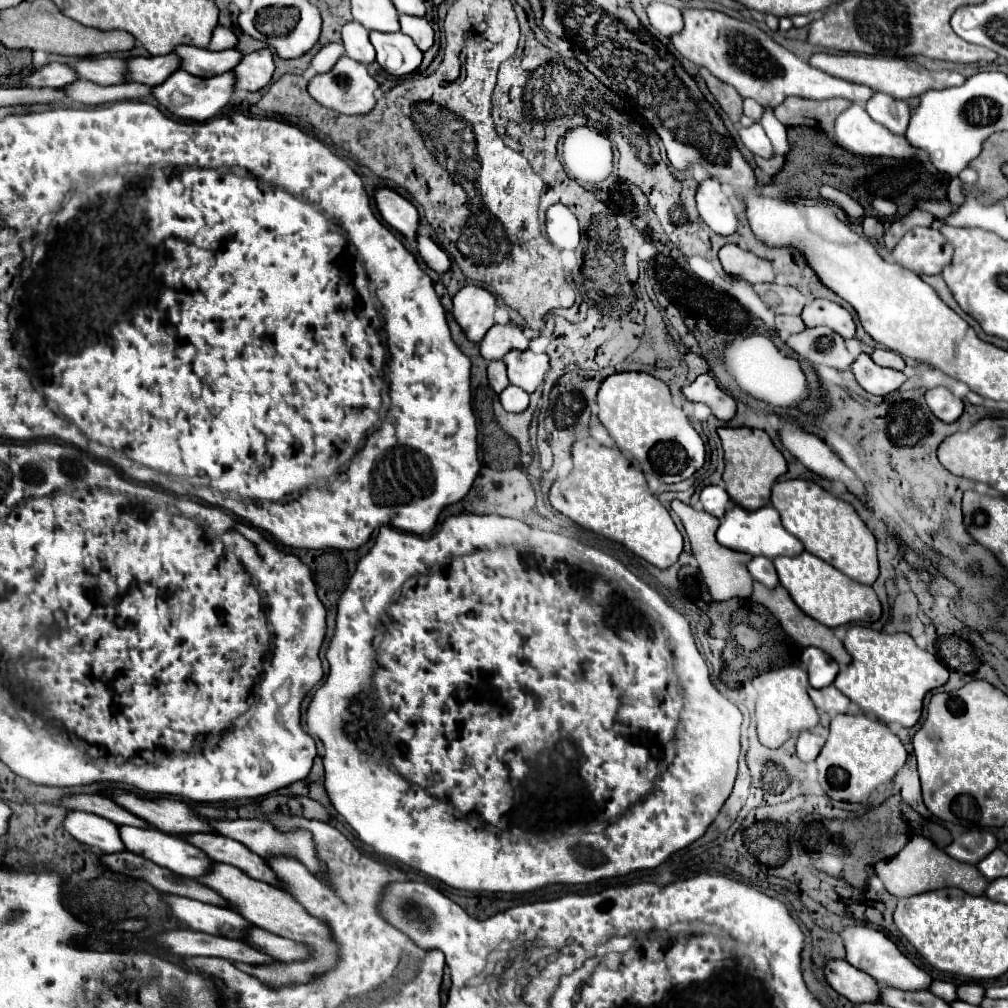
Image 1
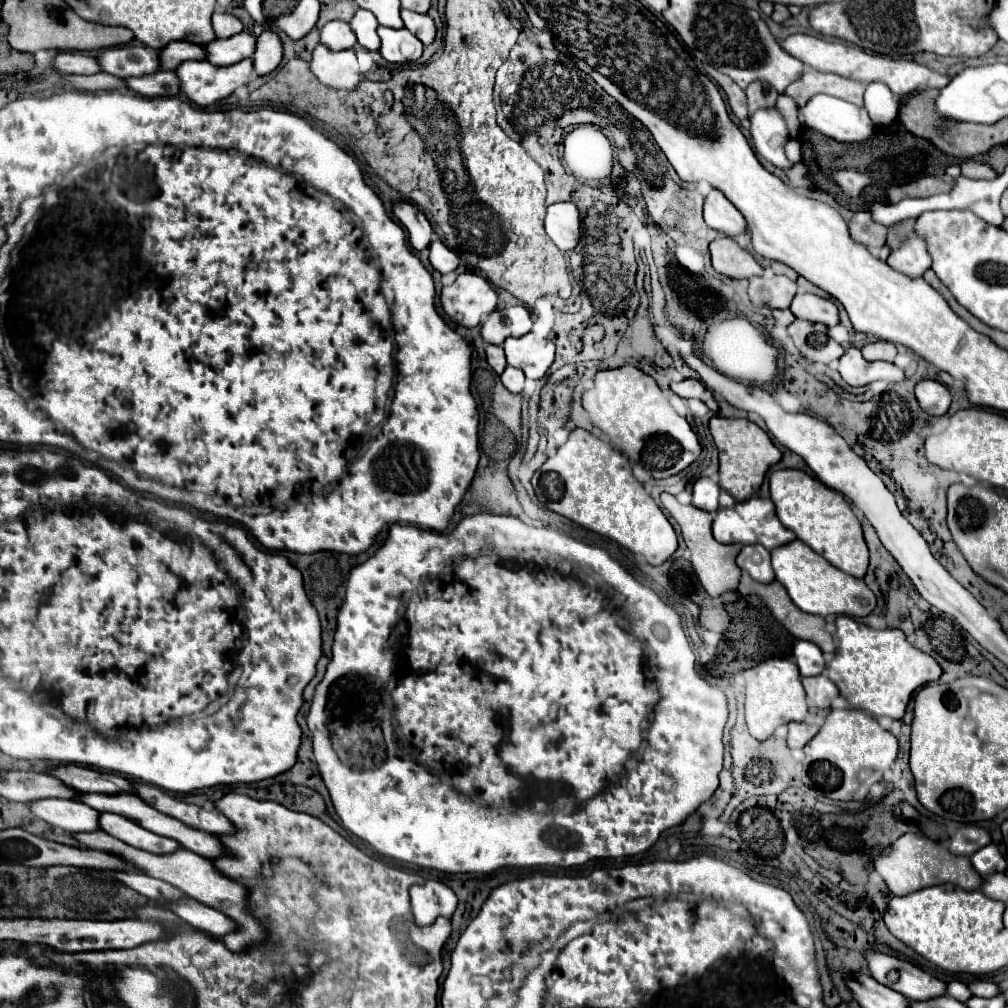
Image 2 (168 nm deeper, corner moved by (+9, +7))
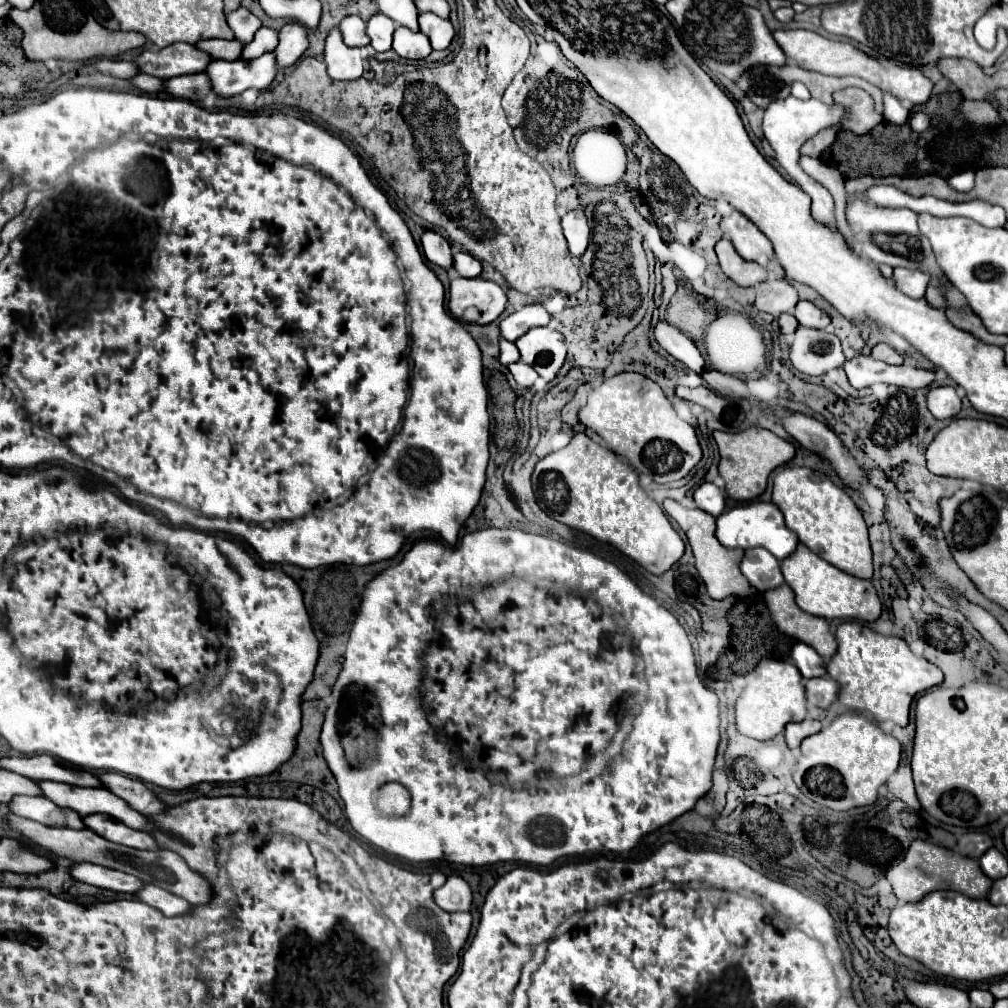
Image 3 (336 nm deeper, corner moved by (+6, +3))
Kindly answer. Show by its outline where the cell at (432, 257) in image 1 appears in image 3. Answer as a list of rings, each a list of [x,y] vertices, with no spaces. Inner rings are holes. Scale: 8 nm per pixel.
[[[464,251],[454,253],[454,271],[460,277],[480,277],[482,263]]]

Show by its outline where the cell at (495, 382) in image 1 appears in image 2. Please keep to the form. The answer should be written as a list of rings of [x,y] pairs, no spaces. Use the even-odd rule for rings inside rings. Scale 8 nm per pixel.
[[[485,345],[485,353],[487,353],[487,363],[491,365],[491,369],[493,369],[497,375],[501,375],[503,369],[507,367],[503,349],[497,347],[497,345]]]

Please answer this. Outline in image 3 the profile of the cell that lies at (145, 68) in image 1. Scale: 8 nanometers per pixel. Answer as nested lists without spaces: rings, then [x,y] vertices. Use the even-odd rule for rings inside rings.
[[[206,39],[196,43],[198,49],[206,51],[212,55],[212,59],[226,59],[226,61],[236,61],[242,55],[244,43],[238,43],[236,39],[226,41],[226,39]]]

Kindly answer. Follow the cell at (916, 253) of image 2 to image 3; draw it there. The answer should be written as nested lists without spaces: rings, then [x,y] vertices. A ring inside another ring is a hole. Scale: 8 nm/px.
[[[896,267],[894,269],[894,283],[904,295],[908,295],[912,299],[922,299],[926,293],[926,287],[928,287],[928,275],[922,271]]]

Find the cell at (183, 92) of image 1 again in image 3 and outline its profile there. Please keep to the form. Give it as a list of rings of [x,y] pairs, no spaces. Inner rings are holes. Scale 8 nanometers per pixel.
[[[270,51],[258,59],[238,59],[238,61],[212,61],[206,69],[212,79],[212,87],[222,97],[240,95],[244,89],[266,89],[276,73],[276,55]]]

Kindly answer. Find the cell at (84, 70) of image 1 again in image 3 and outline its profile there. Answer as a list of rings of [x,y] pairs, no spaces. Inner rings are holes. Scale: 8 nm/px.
[[[172,43],[170,47],[164,49],[144,51],[136,59],[136,65],[140,67],[142,73],[162,79],[188,75],[188,73],[202,73],[210,63],[212,63],[210,55],[198,51],[198,47],[190,43]]]

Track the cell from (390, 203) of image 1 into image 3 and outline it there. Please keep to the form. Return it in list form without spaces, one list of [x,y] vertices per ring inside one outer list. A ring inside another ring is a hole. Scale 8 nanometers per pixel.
[[[426,231],[422,235],[422,247],[424,247],[424,253],[430,263],[444,267],[444,269],[452,269],[452,265],[454,265],[452,247],[442,235],[438,235],[434,231]]]

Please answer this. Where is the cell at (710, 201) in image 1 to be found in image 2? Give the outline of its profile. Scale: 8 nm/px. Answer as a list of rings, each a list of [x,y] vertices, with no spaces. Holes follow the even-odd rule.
[[[711,189],[709,195],[705,197],[703,219],[711,229],[725,235],[739,235],[745,231],[743,215],[717,189]]]

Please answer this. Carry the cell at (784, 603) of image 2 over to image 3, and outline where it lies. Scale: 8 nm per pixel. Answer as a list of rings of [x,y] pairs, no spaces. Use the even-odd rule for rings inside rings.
[[[780,585],[778,589],[766,591],[764,601],[768,605],[772,621],[782,633],[794,637],[796,641],[812,645],[826,659],[836,653],[836,637],[830,633],[828,621],[806,615],[796,605],[794,591],[790,591],[790,587]]]

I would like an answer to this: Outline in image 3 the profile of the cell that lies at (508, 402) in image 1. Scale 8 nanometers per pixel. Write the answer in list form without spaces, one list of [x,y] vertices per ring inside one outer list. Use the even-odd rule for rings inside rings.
[[[522,361],[510,363],[508,369],[510,369],[510,373],[514,375],[514,379],[516,379],[516,383],[518,383],[520,387],[532,387],[532,383],[534,383],[536,377],[538,377],[538,373],[536,373],[528,363],[522,363]]]

